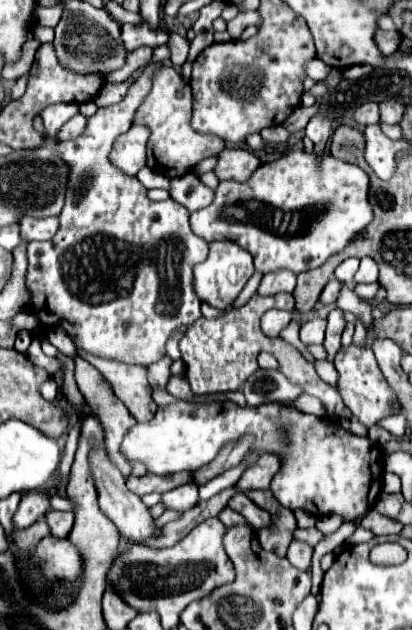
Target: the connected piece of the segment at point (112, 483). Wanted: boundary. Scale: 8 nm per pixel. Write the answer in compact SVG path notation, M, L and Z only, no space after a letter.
M103 449L91 451L91 471L95 475L95 483L97 483L97 491L99 491L99 507L115 523L121 537L135 541L135 543L143 543L147 539L161 535L161 529L155 527L155 517L149 513L149 507L141 501L141 497L133 495L125 487L125 477L119 475L119 469L109 461L107 451L103 451Z

